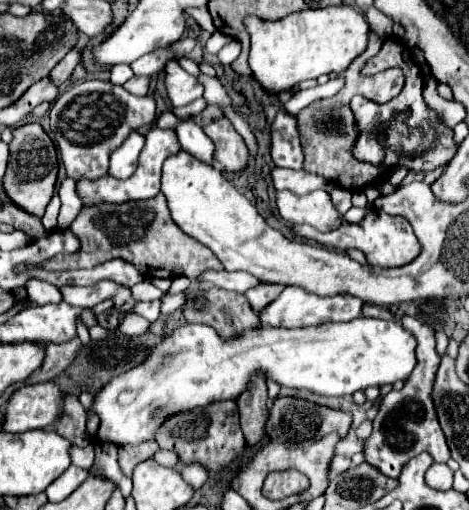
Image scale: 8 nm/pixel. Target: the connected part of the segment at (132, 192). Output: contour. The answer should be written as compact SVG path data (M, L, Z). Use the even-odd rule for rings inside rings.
M151 127L145 135L145 147L139 155L139 165L137 171L129 179L115 179L111 175L101 177L101 181L77 181L77 191L83 199L83 203L97 203L97 201L109 201L109 203L121 203L121 201L141 201L141 199L151 199L153 195L159 193L159 181L161 181L161 167L167 157L175 155L181 151L179 139L175 129L159 129Z

